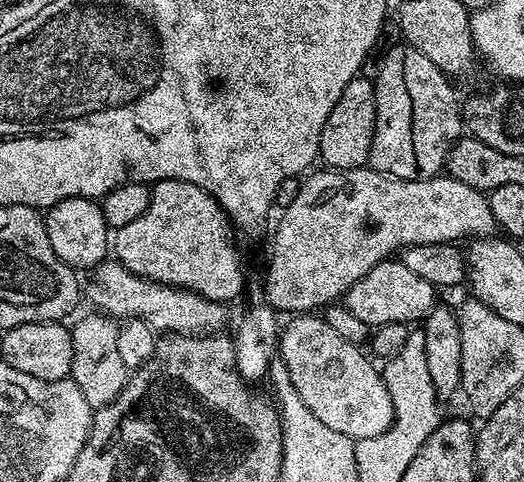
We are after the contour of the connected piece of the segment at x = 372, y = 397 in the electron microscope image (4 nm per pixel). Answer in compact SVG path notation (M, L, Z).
M302 313L297 316L295 323L290 323L280 331L280 354L288 365L289 376L296 387L296 393L300 393L300 401L328 425L328 429L336 429L336 433L344 433L352 440L367 439L384 433L394 424L394 406L392 397L386 388L386 382L382 379L381 370L376 366L375 360L362 352L363 348L352 341L344 341L332 325L326 323L325 318L314 313Z

